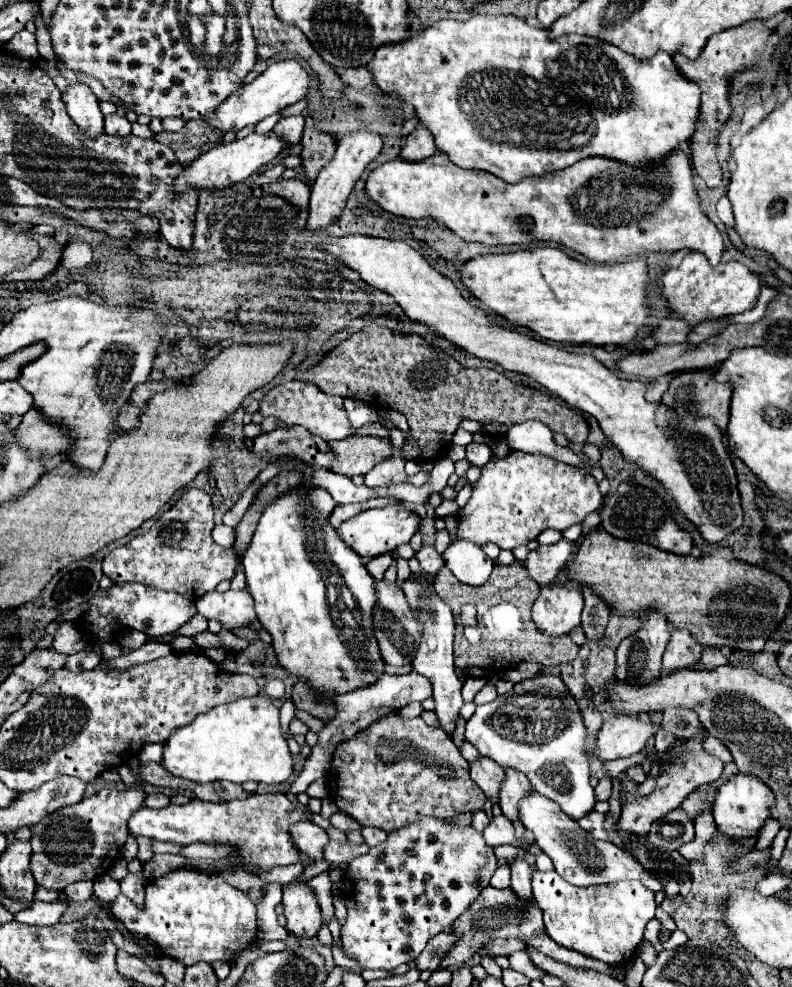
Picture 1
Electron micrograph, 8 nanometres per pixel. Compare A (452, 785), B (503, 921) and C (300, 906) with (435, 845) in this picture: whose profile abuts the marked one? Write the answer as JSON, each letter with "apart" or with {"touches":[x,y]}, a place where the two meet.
{"A":{"touches":[419,817]},"B":{"touches":[468,906]},"C":"apart"}

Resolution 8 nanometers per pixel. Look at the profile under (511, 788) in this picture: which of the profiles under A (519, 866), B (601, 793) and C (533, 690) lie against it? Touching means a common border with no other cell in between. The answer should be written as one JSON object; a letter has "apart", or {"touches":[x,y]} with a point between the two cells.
{"A":"apart","B":"apart","C":{"touches":[523,774]}}

